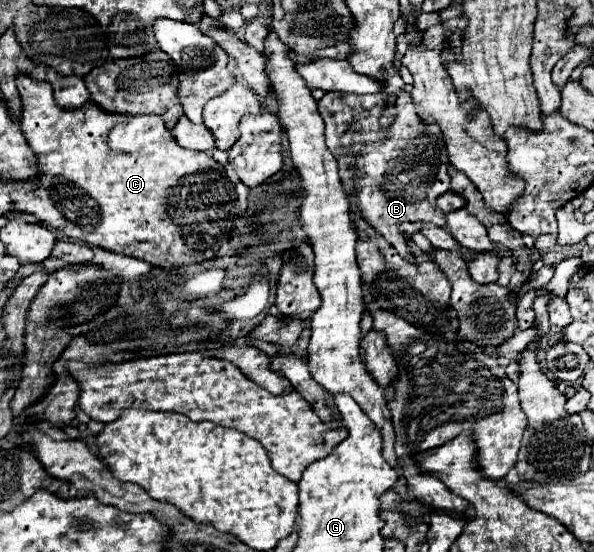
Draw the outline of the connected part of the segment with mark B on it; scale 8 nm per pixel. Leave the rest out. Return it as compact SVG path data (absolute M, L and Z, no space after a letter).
M401 91L399 97L393 103L395 109L395 123L391 127L381 127L381 115L389 107L383 93L377 95L353 95L353 93L325 93L319 101L319 113L325 121L325 137L327 147L335 155L339 163L339 175L345 189L347 199L361 211L361 217L385 237L385 241L397 249L399 255L411 257L405 239L411 237L411 233L419 231L421 221L431 221L439 227L445 225L445 215L437 211L435 199L437 195L443 195L449 191L449 175L447 175L447 151L445 151L445 139L441 135L441 129L437 125L425 125L425 121L417 115L417 105L411 101L413 97L407 91Z

